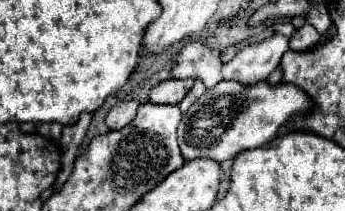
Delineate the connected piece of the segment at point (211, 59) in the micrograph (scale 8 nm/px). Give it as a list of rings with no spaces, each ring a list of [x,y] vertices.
[[[195,40],[183,46],[181,54],[173,58],[171,76],[173,78],[201,78],[207,88],[221,82],[221,52],[209,50],[203,42]]]

